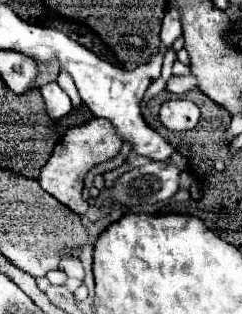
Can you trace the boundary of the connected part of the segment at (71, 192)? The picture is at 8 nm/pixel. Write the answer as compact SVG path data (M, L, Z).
M92 119L80 127L68 129L62 141L56 145L52 157L40 171L40 187L56 197L60 203L70 207L72 211L84 215L88 211L88 203L82 197L82 173L88 173L94 165L108 161L120 153L120 137L116 135L114 125L108 119Z

